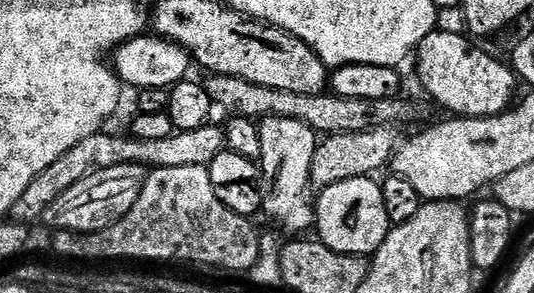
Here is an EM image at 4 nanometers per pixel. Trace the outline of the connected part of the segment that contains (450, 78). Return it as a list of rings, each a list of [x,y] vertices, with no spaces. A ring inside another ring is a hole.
[[[439,30],[426,34],[414,53],[416,76],[420,79],[421,86],[448,111],[445,113],[460,118],[501,116],[513,103],[512,91],[518,85],[518,77],[505,61],[504,65],[490,53],[475,48],[471,42],[473,43],[464,34]]]

